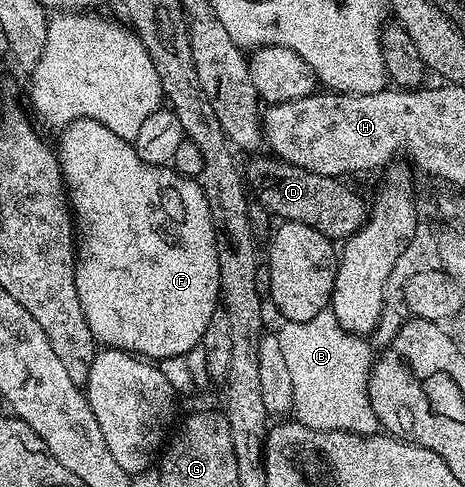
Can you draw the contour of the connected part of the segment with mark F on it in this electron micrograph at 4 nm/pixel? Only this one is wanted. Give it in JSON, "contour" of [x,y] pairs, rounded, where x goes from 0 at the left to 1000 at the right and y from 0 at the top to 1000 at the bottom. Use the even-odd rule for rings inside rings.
{"contour":[[[159,246],[157,253],[142,257],[129,271],[135,273],[127,279],[127,304],[123,302],[127,347],[135,353],[135,376],[144,388],[151,425],[157,429],[157,476],[166,487],[161,493],[161,577],[166,579],[166,612],[174,612],[174,637],[183,645],[183,661],[191,661],[191,678],[204,688],[206,700],[211,700],[215,708],[232,715],[258,715],[265,723],[282,725],[284,731],[314,735],[327,743],[372,735],[374,731],[400,733],[417,715],[426,717],[430,708],[434,708],[441,669],[449,669],[449,653],[458,653],[462,634],[473,630],[475,624],[475,610],[471,606],[471,532],[467,530],[462,466],[458,464],[458,448],[449,439],[449,415],[441,407],[437,384],[428,378],[426,368],[391,361],[389,355],[376,351],[374,343],[353,341],[348,337],[308,337],[303,324],[290,312],[290,298],[284,290],[252,283],[252,275],[243,275],[239,267],[226,259],[217,259],[206,246]]]}

